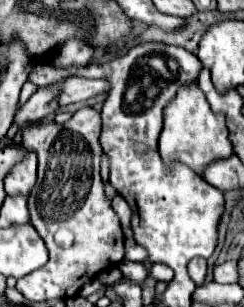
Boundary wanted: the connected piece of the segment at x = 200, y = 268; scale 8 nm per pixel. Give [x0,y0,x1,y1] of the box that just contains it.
[188,257,206,285]

